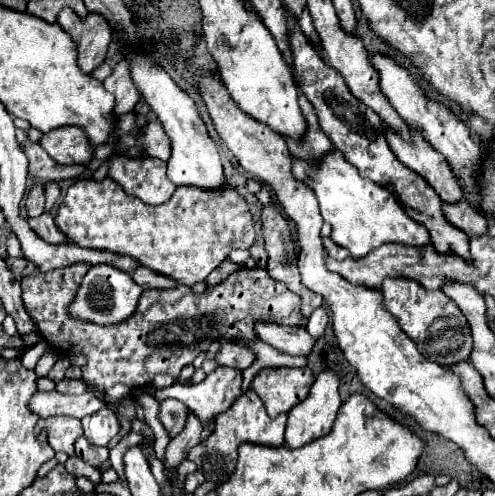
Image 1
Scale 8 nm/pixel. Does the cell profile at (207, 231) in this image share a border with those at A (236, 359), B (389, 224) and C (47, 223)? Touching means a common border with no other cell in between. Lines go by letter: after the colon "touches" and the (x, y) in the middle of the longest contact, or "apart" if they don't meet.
A: apart
B: apart
C: touches (59, 229)

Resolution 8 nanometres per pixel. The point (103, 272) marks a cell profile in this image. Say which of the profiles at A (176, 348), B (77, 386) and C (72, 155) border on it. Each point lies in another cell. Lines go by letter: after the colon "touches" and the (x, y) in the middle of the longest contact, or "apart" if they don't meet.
A: touches (98, 323)
B: apart
C: apart

